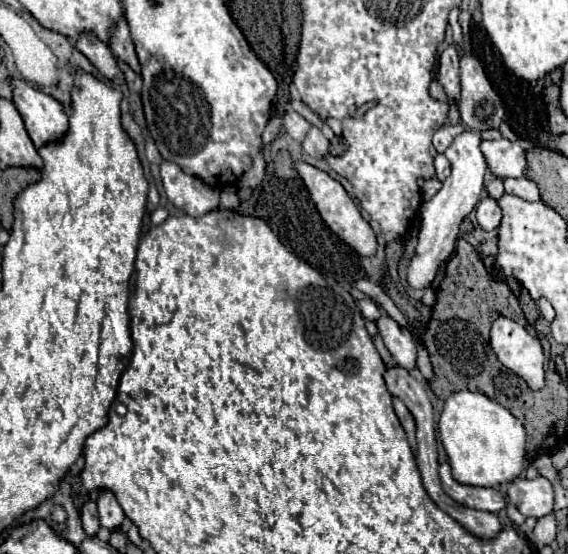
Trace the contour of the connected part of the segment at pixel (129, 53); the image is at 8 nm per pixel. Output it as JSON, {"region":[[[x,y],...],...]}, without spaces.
{"region":[[[121,18],[117,22],[117,26],[111,30],[111,42],[109,42],[113,54],[125,62],[135,74],[141,74],[141,66],[139,66],[139,60],[137,60],[137,54],[135,54],[135,46],[133,46],[133,40],[131,40],[131,34],[129,34],[129,26],[125,22],[125,18]]]}

